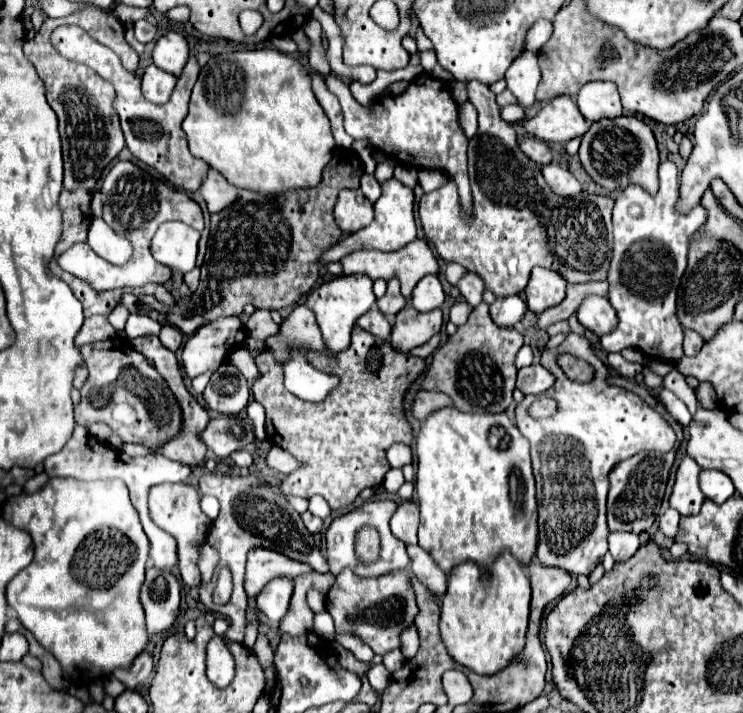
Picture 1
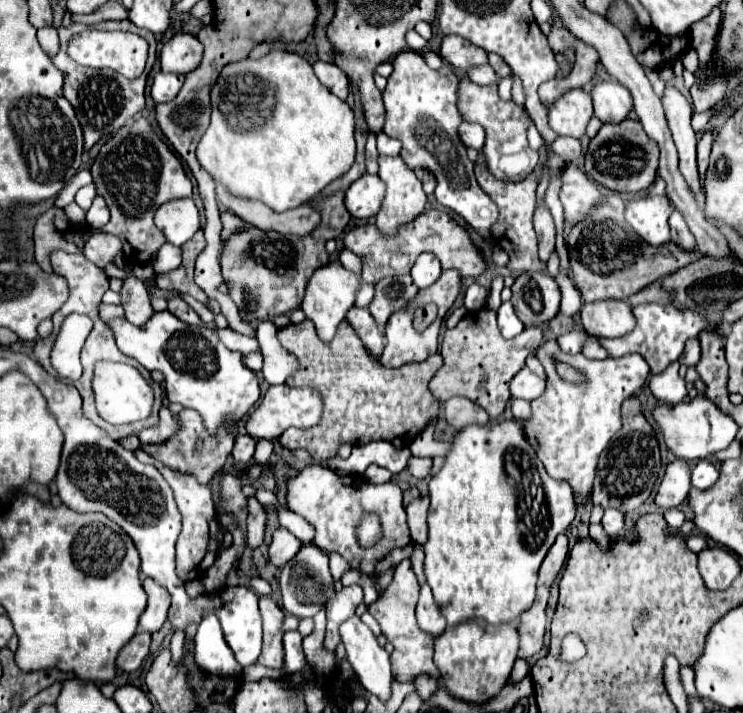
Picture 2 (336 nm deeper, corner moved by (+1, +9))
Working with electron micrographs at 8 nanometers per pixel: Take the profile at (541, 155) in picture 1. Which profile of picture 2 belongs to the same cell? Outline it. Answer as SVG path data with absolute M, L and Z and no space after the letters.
M470 79L460 81L460 103L458 103L464 121L480 123L486 131L486 143L484 143L484 155L486 155L486 165L496 175L496 179L502 181L522 181L526 175L532 173L532 169L538 163L538 151L534 151L528 145L526 139L526 127L530 119L526 117L526 111L518 105L502 103L498 99L496 85L494 87L482 87L472 83Z

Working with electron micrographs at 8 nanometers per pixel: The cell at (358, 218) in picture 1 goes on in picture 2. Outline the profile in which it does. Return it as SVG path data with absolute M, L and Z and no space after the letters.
M362 175L358 181L354 181L346 191L346 209L356 219L370 219L378 213L378 207L382 205L384 195L382 181L378 175Z

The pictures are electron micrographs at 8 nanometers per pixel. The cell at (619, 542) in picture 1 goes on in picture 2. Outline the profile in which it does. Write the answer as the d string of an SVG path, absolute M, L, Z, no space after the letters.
M606 509L602 517L602 527L608 535L620 535L624 531L624 515L614 509Z

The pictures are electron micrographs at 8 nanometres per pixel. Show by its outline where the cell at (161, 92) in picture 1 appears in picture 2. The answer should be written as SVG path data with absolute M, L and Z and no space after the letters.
M158 71L154 75L154 83L152 83L152 91L150 91L154 103L168 103L168 101L172 101L178 95L182 83L184 83L184 75Z

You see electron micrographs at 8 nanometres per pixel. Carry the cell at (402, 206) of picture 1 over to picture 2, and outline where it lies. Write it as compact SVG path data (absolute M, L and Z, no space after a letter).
M378 157L378 177L386 183L386 197L382 201L382 207L378 211L378 215L374 217L374 225L376 229L386 235L386 237L394 237L398 233L398 229L410 221L414 221L426 205L426 193L422 191L422 183L420 179L414 175L414 171L402 161L402 157Z

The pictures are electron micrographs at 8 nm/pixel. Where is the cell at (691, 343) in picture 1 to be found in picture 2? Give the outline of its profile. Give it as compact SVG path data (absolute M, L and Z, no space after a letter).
M688 339L686 341L686 349L678 359L682 365L686 367L696 367L696 363L700 361L700 341L698 339Z

